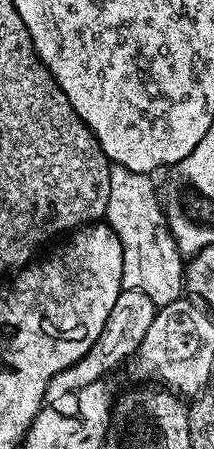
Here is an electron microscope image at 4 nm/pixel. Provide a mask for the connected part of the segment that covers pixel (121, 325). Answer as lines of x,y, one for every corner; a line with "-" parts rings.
131,288
123,289
117,296
115,305
112,306
112,313
109,314
108,322
105,323
100,338
93,343
92,349
88,350
85,358
49,380
45,390
45,401
50,404
58,404
60,403
58,401
64,399
68,394
75,395
84,386
103,379
108,375
106,373
112,371
125,356
133,357
142,344
157,309
158,306
152,302
152,298
149,298
148,294

